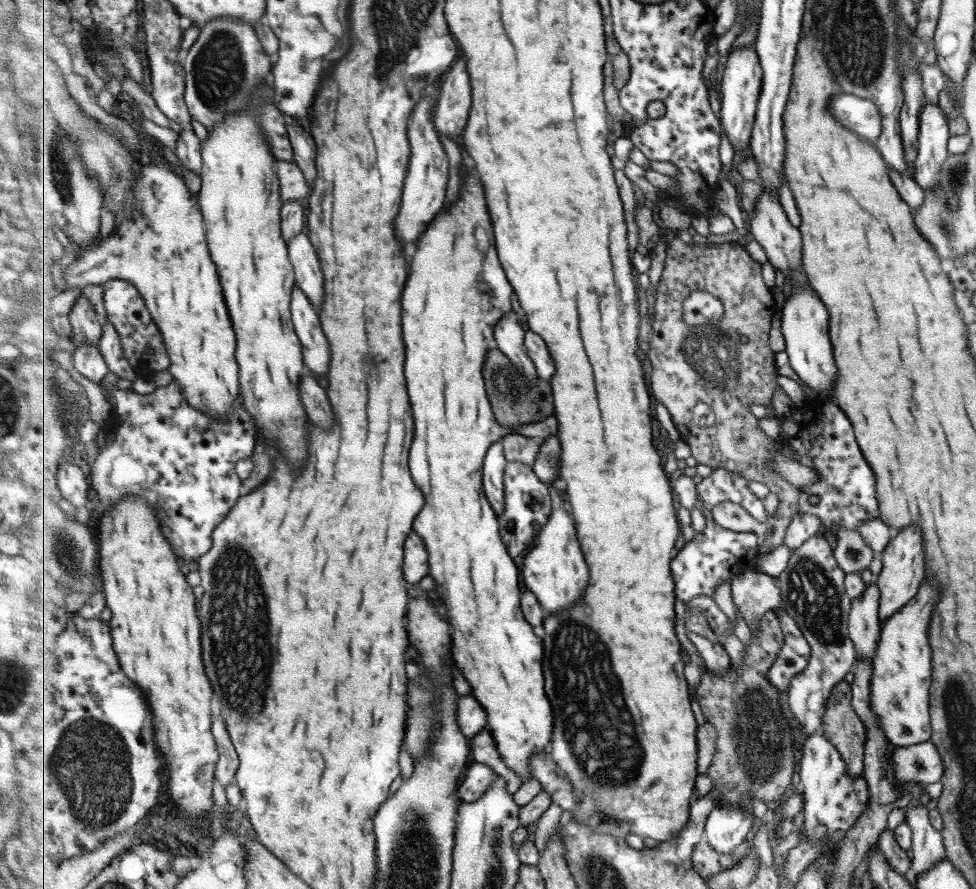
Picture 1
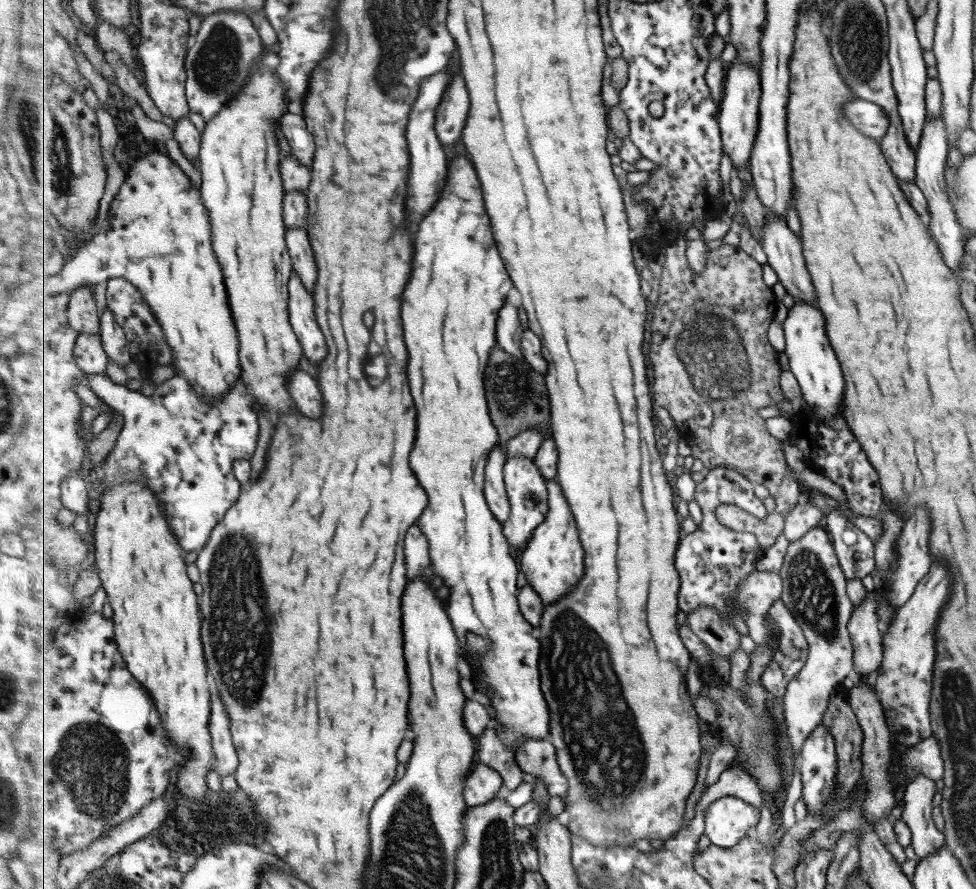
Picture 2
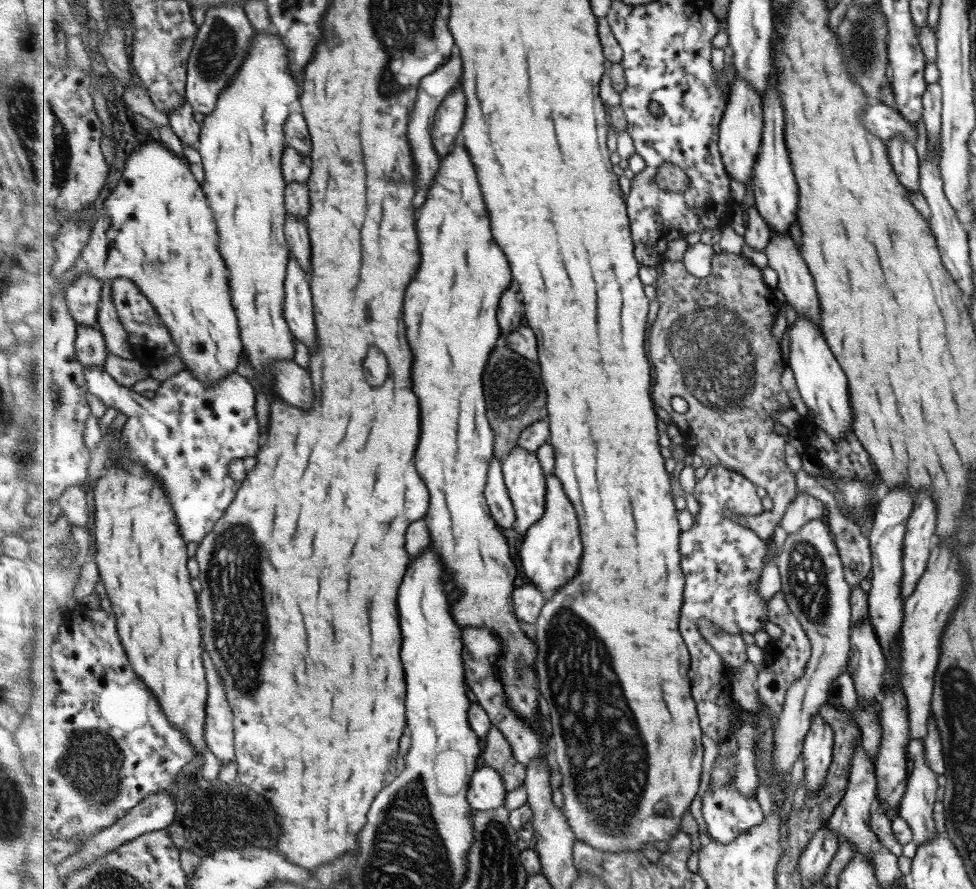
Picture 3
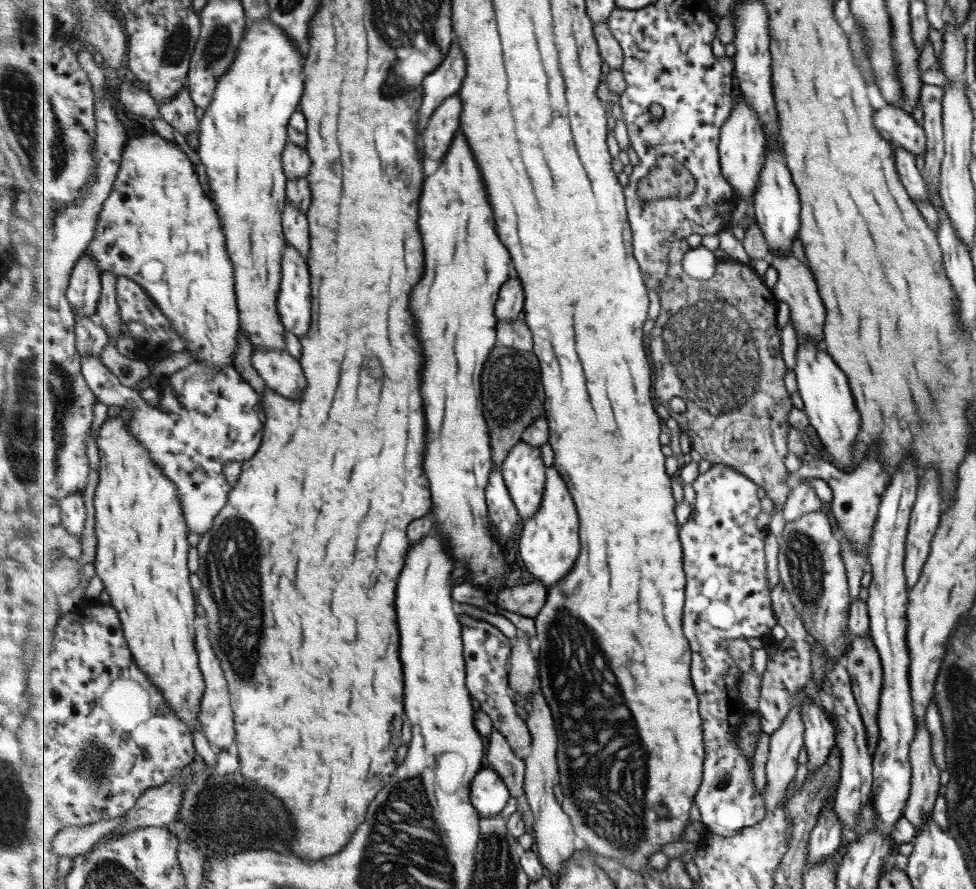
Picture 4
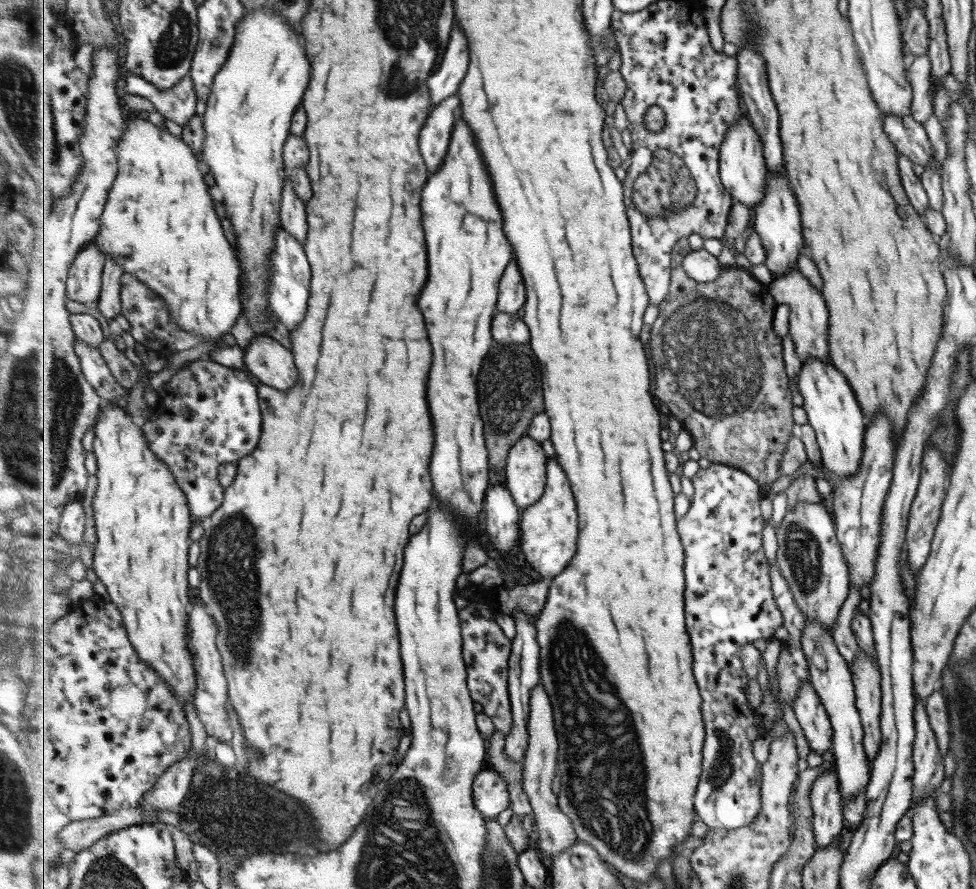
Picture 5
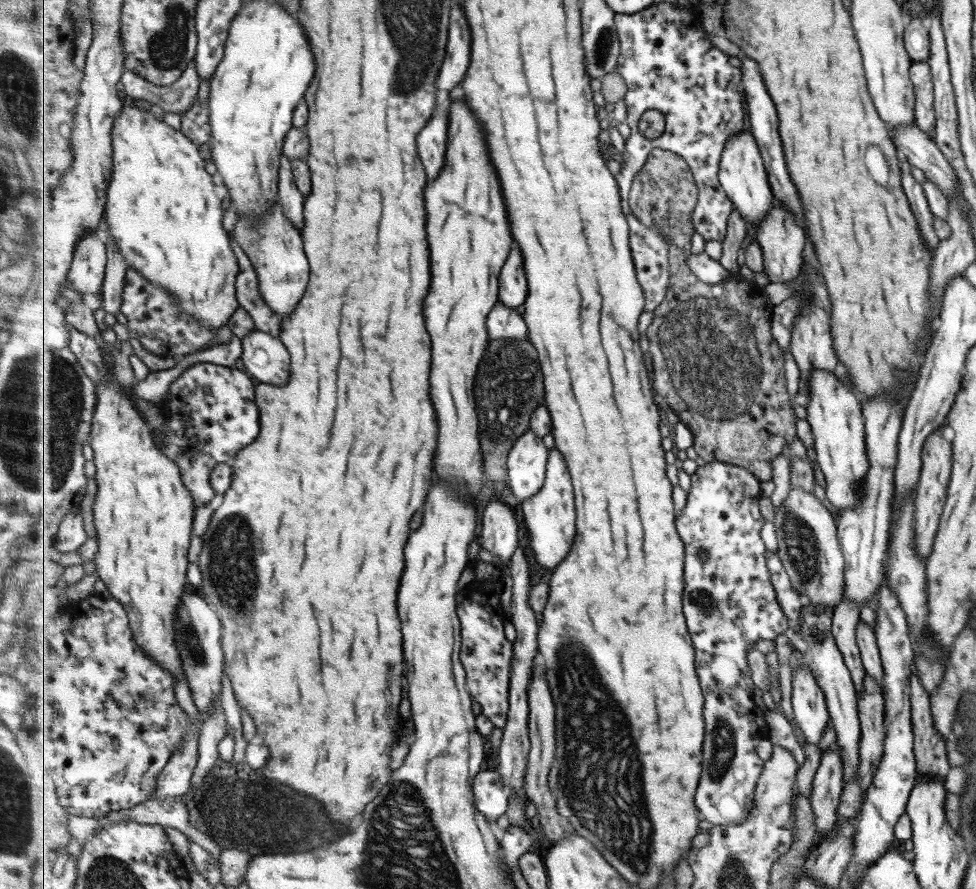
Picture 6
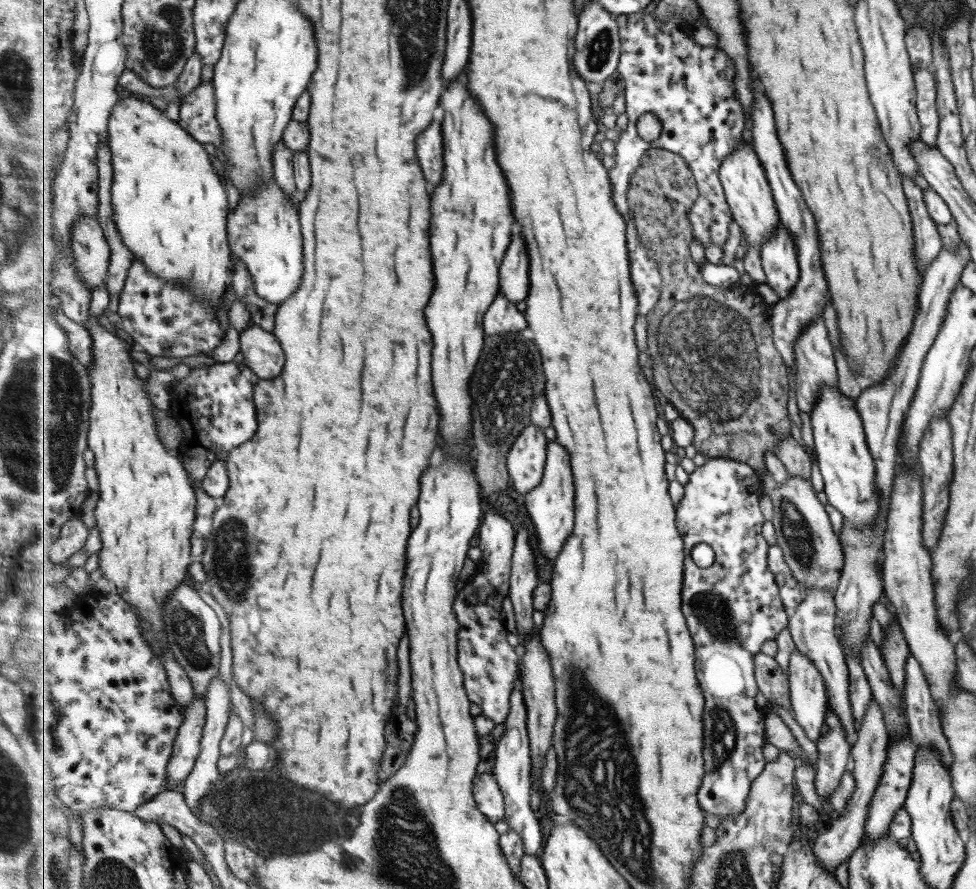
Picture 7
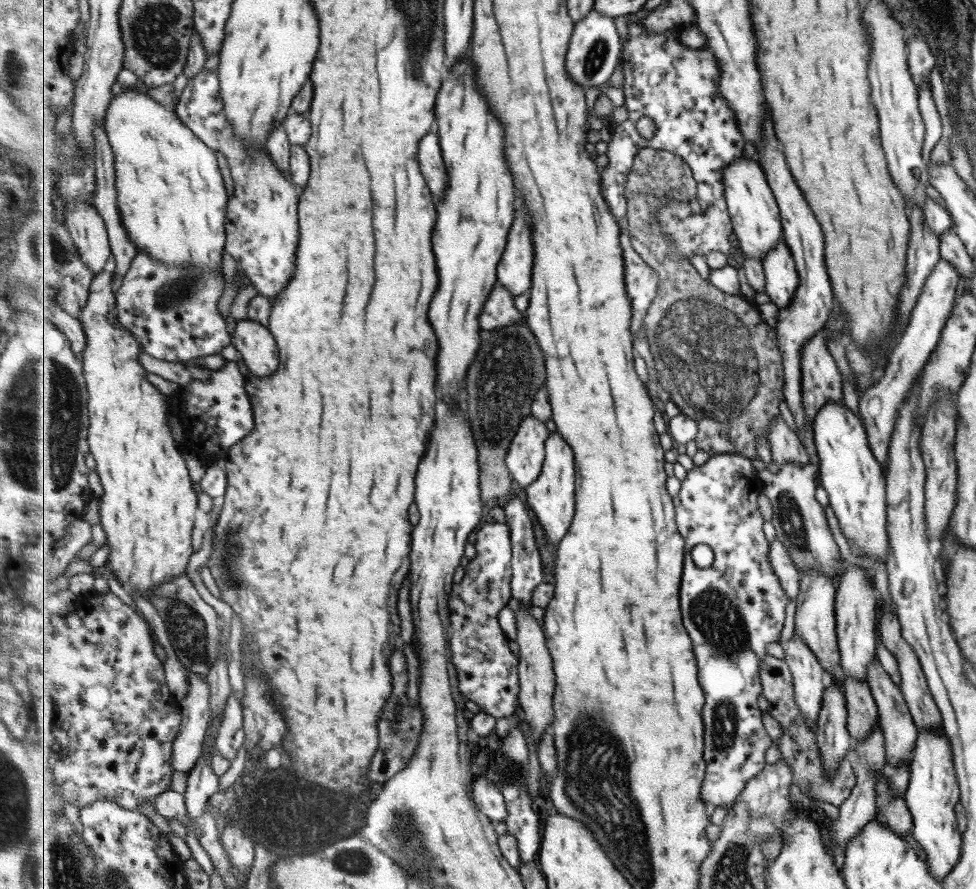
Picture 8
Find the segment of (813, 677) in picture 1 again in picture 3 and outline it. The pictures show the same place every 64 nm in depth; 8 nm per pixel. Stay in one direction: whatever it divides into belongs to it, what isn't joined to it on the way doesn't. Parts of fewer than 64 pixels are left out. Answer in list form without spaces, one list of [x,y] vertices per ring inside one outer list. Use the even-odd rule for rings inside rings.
[[[820,516],[819,518],[812,518],[809,522],[806,522],[799,532],[794,532],[793,534],[789,534],[787,537],[787,542],[784,544],[783,552],[778,556],[779,569],[780,574],[783,579],[783,588],[782,591],[785,593],[787,602],[789,603],[791,612],[801,621],[801,628],[803,632],[806,634],[807,640],[810,644],[810,655],[805,663],[805,668],[802,670],[801,678],[798,681],[795,681],[788,690],[786,701],[784,702],[784,707],[782,711],[784,712],[778,718],[778,725],[774,728],[774,761],[773,761],[773,776],[785,776],[785,773],[790,773],[791,768],[793,768],[793,764],[799,760],[801,756],[801,751],[803,750],[803,742],[805,735],[808,734],[809,727],[811,726],[812,717],[819,713],[821,707],[827,702],[828,691],[831,689],[831,684],[835,682],[837,676],[839,676],[842,672],[846,671],[846,667],[848,664],[848,656],[850,653],[849,643],[851,641],[850,636],[850,628],[849,628],[849,603],[851,602],[849,596],[849,587],[847,586],[847,579],[844,576],[844,566],[843,562],[840,560],[838,549],[836,548],[835,540],[831,535],[830,529],[827,525],[827,520],[825,516]]]

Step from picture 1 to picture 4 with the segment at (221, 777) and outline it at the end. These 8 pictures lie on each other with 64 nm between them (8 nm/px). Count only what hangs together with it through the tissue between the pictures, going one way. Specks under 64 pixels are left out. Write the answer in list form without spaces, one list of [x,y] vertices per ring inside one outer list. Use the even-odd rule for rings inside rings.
[[[203,611],[198,613],[198,622],[196,636],[196,641],[198,642],[197,650],[200,656],[200,669],[204,672],[206,684],[204,698],[201,701],[202,711],[200,714],[200,722],[202,731],[217,751],[219,751],[219,749],[233,750],[236,742],[236,724],[234,721],[234,710],[230,699],[228,680],[225,678],[225,673],[223,672],[223,668],[221,668],[221,662],[217,660],[217,654],[215,654],[213,646],[211,646],[208,619],[205,617]]]

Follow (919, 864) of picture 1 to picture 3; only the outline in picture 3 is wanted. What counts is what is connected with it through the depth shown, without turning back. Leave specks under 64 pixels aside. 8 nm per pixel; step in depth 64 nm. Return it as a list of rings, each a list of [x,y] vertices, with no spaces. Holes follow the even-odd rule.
[[[922,738],[910,739],[905,750],[908,760],[912,763],[912,770],[908,774],[903,798],[899,803],[898,817],[901,817],[907,823],[909,831],[911,831],[912,843],[919,847],[919,845],[923,845],[923,843],[927,843],[929,839],[935,837],[936,830],[932,819],[932,809],[935,804],[935,792],[937,792],[938,788],[936,782],[938,775],[931,772],[924,761]]]

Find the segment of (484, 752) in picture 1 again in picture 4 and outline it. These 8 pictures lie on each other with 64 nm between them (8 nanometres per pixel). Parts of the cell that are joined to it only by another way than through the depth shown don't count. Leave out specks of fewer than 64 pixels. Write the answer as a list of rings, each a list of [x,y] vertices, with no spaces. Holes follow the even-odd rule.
[[[494,729],[486,739],[485,763],[503,778],[511,796],[516,800],[515,811],[523,814],[525,834],[529,834],[531,829],[533,829],[534,814],[524,790],[526,762],[518,758],[505,735],[501,734],[497,729]]]

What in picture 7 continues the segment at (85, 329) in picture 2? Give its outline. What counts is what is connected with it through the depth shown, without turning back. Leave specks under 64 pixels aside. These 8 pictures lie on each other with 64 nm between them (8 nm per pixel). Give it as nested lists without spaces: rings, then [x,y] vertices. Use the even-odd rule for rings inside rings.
[[[82,214],[74,224],[72,251],[80,278],[89,289],[102,286],[108,277],[111,249],[97,216]]]

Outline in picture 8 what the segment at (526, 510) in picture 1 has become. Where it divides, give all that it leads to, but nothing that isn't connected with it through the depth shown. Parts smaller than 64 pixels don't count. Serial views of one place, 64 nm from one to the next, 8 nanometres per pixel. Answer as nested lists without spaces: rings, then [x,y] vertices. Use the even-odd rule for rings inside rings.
[[[531,415],[521,421],[517,434],[509,449],[507,463],[514,482],[526,490],[541,476],[550,433],[540,417]]]

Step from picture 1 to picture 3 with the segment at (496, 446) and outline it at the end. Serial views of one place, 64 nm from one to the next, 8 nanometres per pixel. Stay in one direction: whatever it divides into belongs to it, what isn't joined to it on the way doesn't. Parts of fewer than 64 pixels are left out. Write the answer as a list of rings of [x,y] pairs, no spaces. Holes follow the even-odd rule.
[[[496,454],[488,470],[486,499],[497,524],[505,530],[512,528],[516,522],[516,509],[504,479],[502,460]]]

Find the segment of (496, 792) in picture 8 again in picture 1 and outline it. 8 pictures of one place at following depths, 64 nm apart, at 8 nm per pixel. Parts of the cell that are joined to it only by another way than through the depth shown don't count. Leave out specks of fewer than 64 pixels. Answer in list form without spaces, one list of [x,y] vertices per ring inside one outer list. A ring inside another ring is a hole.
[[[471,762],[465,778],[460,782],[461,800],[473,804],[483,799],[485,794],[495,786],[498,775],[486,764]]]

